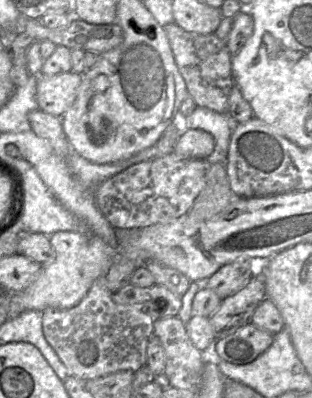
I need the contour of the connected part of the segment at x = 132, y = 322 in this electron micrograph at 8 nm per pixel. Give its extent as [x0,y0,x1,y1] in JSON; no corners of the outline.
[42,275,154,379]

